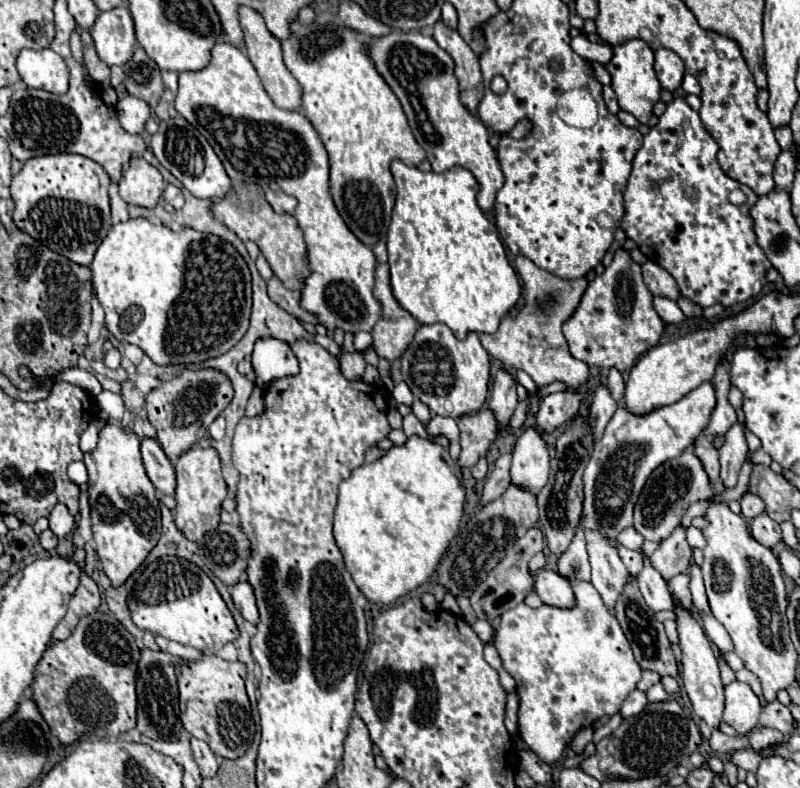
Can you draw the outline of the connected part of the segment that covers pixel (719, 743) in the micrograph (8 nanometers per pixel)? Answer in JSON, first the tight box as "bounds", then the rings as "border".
{"bounds":[709,731,749,753],"border":[[[713,731],[711,737],[709,737],[709,745],[715,753],[733,753],[733,751],[739,751],[739,749],[747,749],[749,737],[747,735],[729,737],[729,735],[723,735],[721,731]]]}

